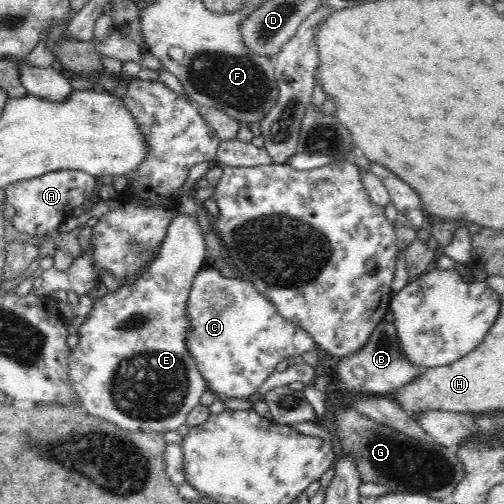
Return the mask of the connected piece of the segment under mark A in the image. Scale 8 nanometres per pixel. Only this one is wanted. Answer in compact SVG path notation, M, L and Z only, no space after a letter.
M61 170L8 184L2 191L1 198L15 208L11 222L18 232L43 237L48 232L58 229L60 224L72 215L74 208L84 208L84 204L91 203L93 200L90 196L97 187L99 186L96 178L88 173Z

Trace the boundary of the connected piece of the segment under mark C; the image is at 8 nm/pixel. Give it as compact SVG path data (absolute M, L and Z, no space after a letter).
M212 266L198 271L193 280L188 299L188 319L192 332L188 336L188 351L206 379L207 391L221 399L251 400L264 385L265 380L276 370L276 366L292 356L303 356L315 349L312 337L300 325L289 322L278 309L250 281L222 276Z

